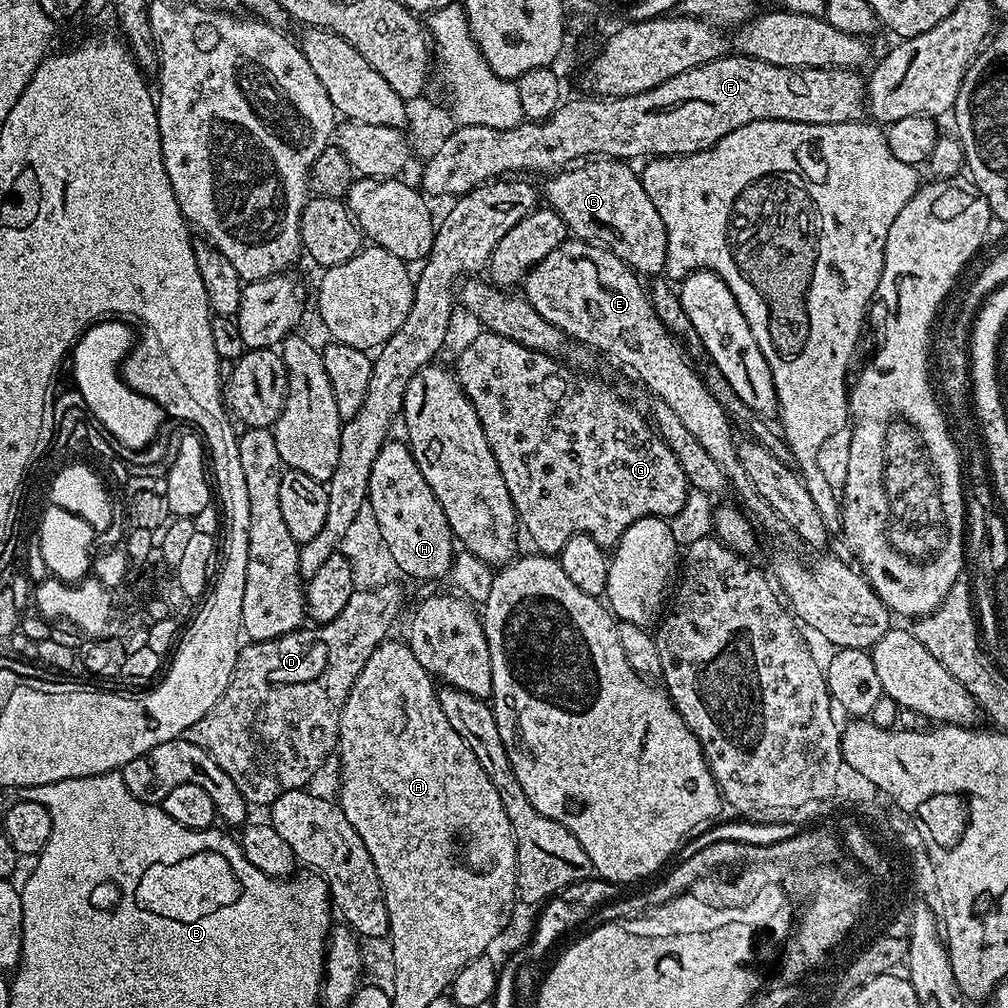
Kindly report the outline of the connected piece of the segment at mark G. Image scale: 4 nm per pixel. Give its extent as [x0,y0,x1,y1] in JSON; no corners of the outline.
[454,330,690,554]

